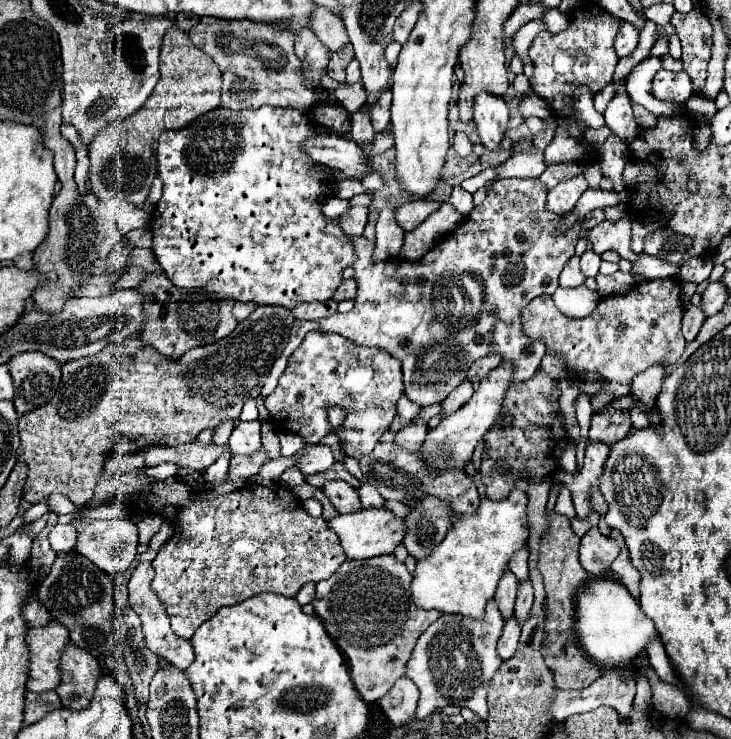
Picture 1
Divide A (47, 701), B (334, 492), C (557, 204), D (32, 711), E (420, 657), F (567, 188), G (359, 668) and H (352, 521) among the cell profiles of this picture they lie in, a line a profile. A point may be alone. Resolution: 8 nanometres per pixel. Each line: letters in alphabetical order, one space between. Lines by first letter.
A D
B
C F
E
G
H

